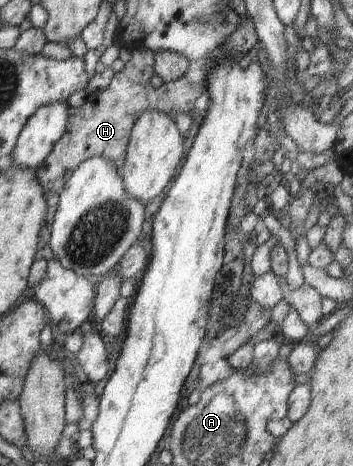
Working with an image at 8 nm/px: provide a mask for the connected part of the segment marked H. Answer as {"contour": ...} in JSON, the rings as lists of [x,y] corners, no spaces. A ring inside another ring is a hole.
{"contour":[[[236,17],[234,26],[230,31],[227,40],[223,42],[218,51],[213,55],[201,70],[199,86],[192,85],[187,77],[179,78],[177,81],[164,83],[159,88],[154,88],[145,80],[145,54],[151,50],[133,50],[133,57],[125,64],[121,72],[115,73],[111,84],[99,92],[89,93],[87,100],[81,108],[67,106],[67,126],[65,134],[56,142],[51,154],[47,155],[45,162],[35,169],[35,178],[39,186],[43,188],[43,198],[47,204],[45,221],[39,232],[39,243],[37,250],[41,250],[49,244],[52,223],[60,203],[60,195],[71,177],[81,163],[95,156],[103,156],[109,162],[113,162],[115,170],[122,169],[125,164],[126,151],[130,140],[130,132],[147,110],[155,110],[161,114],[167,114],[174,119],[179,113],[192,114],[195,110],[194,103],[197,98],[207,91],[207,74],[209,70],[219,62],[219,60],[229,60],[229,58],[241,58],[249,54],[259,44],[252,20]]]}

